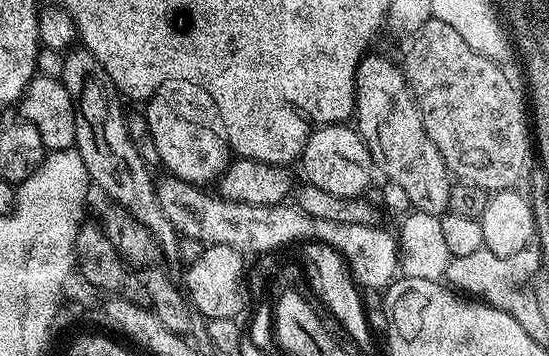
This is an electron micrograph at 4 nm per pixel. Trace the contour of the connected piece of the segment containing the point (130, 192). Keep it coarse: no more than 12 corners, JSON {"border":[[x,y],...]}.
{"border":[[92,52],[64,56],[89,180],[177,266],[179,233]]}

